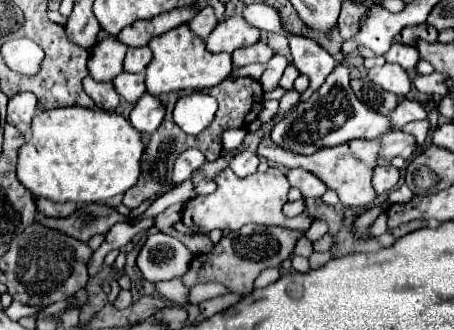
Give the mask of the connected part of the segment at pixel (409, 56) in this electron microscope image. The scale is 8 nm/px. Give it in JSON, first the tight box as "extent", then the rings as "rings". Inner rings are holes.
{"extent":[385,44,419,70],"rings":[[[393,44],[389,48],[389,52],[385,54],[387,62],[395,62],[399,64],[403,70],[413,70],[419,62],[419,52],[413,46],[405,46],[405,44]]]}

